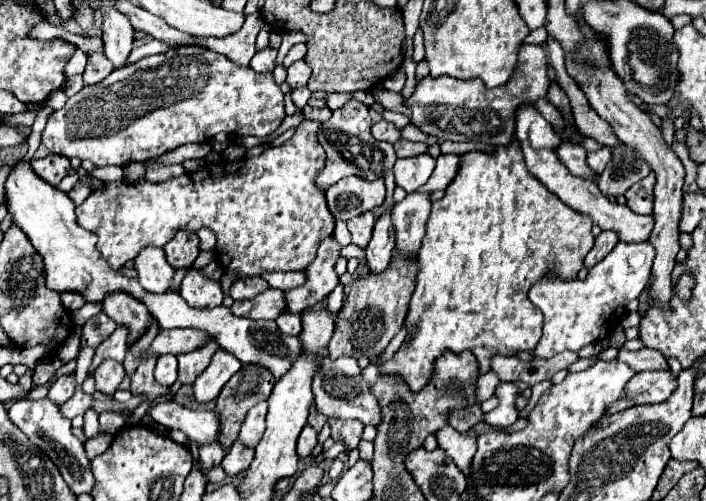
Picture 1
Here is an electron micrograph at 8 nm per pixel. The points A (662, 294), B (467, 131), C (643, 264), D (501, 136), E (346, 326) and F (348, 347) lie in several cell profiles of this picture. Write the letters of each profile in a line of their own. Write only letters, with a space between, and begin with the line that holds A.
A
B D
C
E F

